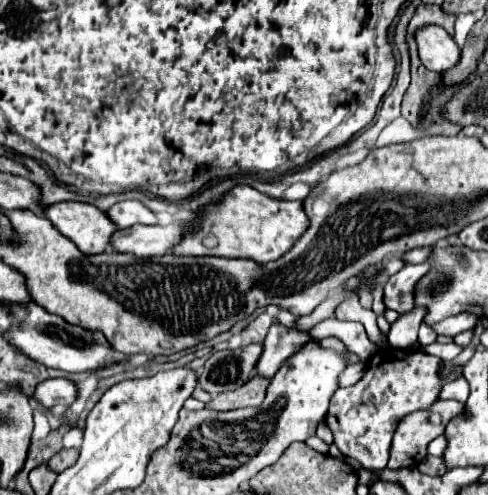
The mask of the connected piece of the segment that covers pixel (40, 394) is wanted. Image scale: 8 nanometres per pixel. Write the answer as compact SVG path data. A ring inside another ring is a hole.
M44 380L38 384L34 398L46 408L68 408L78 400L78 386L72 380Z

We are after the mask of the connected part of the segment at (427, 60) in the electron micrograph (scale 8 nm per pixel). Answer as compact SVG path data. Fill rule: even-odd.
M424 26L416 32L422 64L432 72L446 72L460 62L460 48L440 26Z

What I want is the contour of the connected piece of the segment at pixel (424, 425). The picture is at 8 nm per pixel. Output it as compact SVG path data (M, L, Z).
M436 400L436 404L430 410L420 410L420 412L412 412L408 414L396 428L394 432L394 440L392 440L392 450L390 450L390 462L388 468L390 470L398 470L398 468L406 468L406 466L418 466L424 458L426 458L426 448L428 444L444 434L446 424L454 418L460 416L464 412L464 404L456 402L456 400Z

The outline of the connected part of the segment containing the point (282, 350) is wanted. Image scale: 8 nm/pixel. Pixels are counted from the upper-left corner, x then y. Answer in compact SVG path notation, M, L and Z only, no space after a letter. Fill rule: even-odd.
M274 320L268 330L268 336L264 340L264 352L258 360L256 372L260 376L272 378L278 372L280 364L284 360L288 360L288 356L292 356L294 348L296 348L296 332L286 330L286 326L282 326L278 320Z

